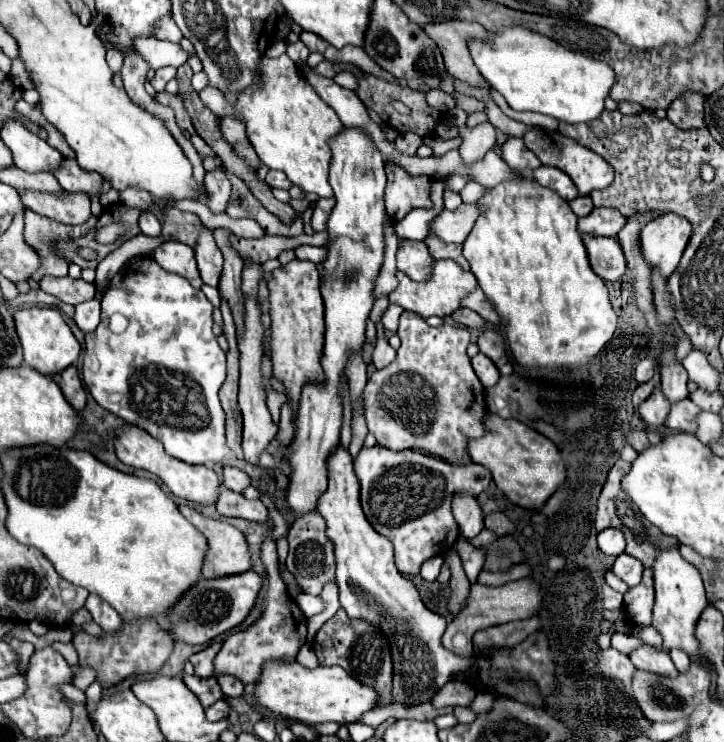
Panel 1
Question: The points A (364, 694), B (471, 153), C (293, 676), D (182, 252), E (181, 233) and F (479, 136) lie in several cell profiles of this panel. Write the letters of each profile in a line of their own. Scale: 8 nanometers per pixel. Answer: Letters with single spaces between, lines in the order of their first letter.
A C
B F
D
E

